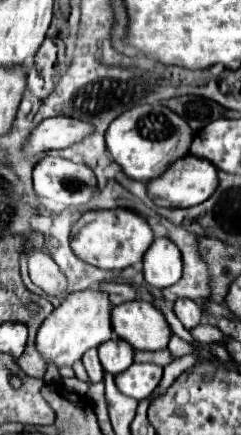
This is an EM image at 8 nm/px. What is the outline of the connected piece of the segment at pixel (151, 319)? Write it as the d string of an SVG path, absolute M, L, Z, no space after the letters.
M134 299L112 307L112 329L134 349L158 351L168 345L170 329L160 309L150 301Z

